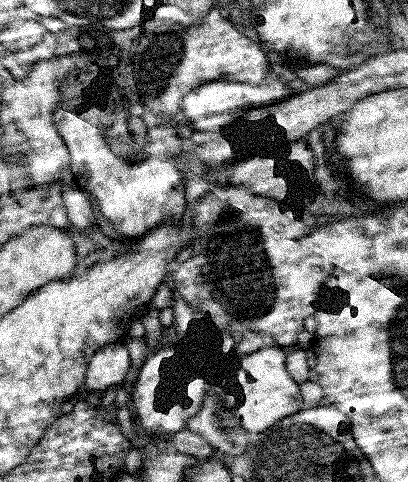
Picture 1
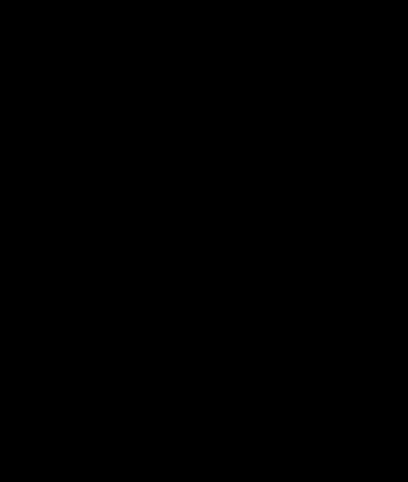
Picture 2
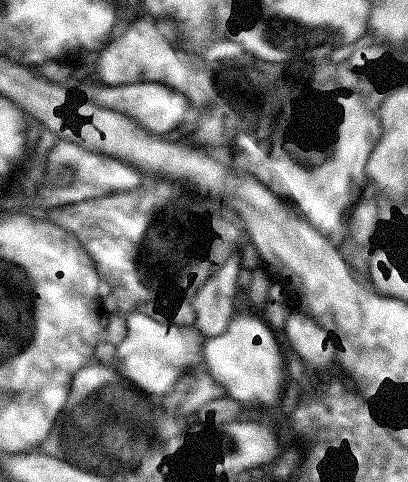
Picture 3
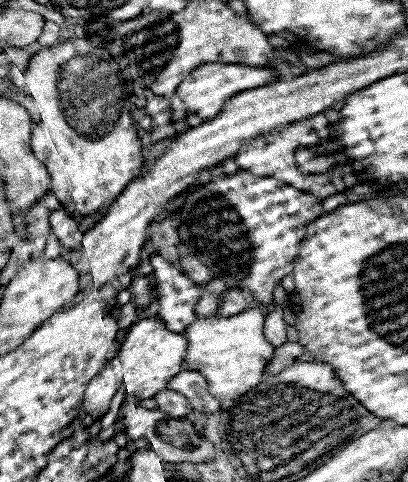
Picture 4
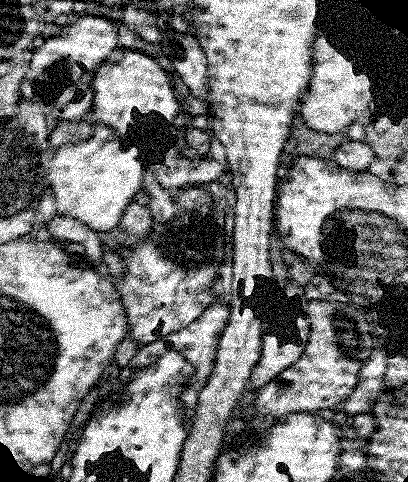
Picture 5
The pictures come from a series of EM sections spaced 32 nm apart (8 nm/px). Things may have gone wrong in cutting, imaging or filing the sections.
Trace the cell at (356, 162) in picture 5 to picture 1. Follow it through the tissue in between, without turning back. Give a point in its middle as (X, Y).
(80, 212)

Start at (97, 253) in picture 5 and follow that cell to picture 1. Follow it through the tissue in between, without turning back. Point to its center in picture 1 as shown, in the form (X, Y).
(297, 366)

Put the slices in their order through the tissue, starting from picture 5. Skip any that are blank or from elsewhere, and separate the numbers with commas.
5, 4, 3, 1

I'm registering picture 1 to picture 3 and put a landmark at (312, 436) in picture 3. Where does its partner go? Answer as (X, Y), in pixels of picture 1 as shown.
(103, 462)

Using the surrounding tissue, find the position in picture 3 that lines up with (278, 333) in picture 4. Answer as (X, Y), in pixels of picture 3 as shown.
(115, 333)

